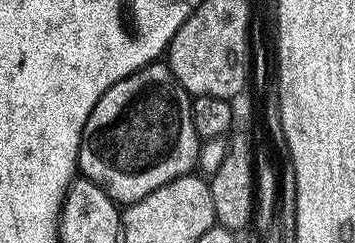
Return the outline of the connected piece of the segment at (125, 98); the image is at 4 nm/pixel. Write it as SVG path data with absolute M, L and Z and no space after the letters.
M152 62L138 68L133 74L118 80L101 98L85 122L85 130L79 147L78 171L105 190L111 199L126 206L153 194L161 186L196 171L199 162L200 139L193 126L192 97L183 89L181 82L163 62Z

